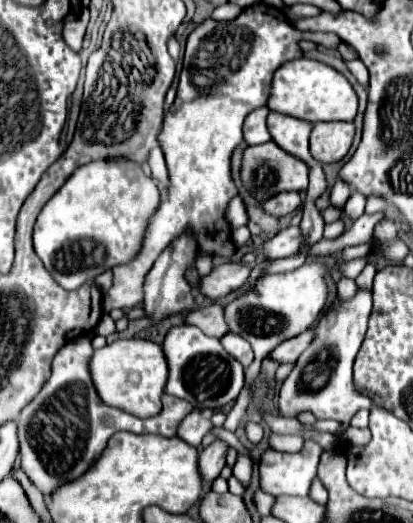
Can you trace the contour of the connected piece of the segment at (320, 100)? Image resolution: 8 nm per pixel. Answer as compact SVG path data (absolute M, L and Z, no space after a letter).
M300 57L278 67L278 71L274 73L268 109L290 117L298 117L310 123L352 121L358 111L358 97L344 75L340 75L338 71L334 71L324 63Z

